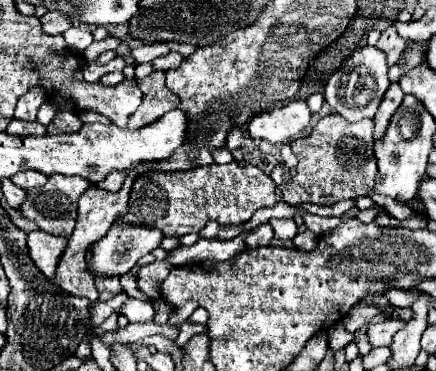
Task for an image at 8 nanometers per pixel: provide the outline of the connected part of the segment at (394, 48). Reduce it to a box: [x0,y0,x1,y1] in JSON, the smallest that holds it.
[376,27,408,67]

